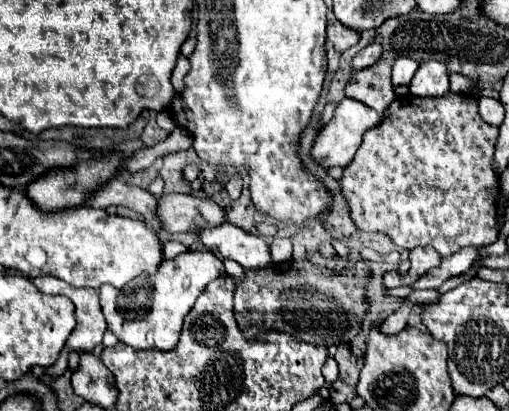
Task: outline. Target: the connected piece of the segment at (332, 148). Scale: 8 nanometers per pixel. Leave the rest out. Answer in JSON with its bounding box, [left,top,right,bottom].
[312,98,380,168]

